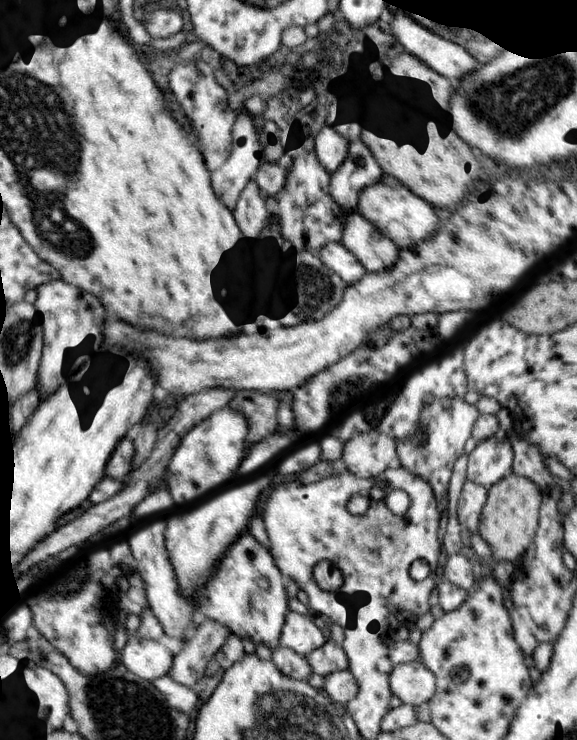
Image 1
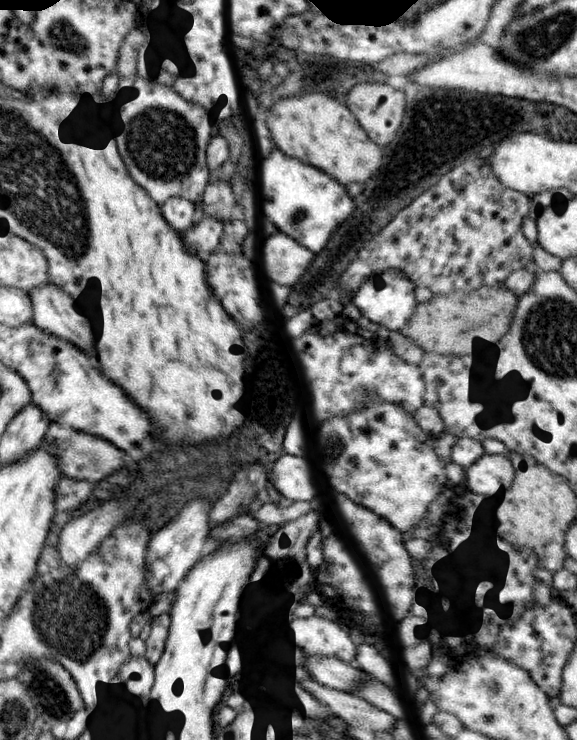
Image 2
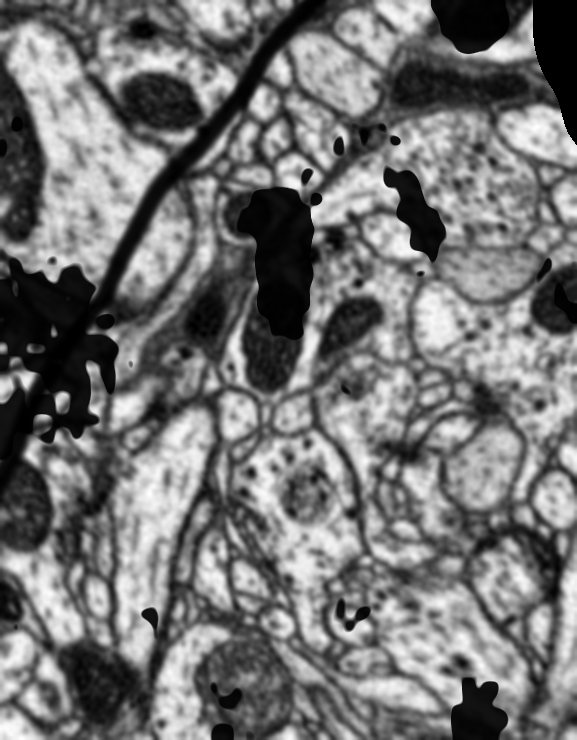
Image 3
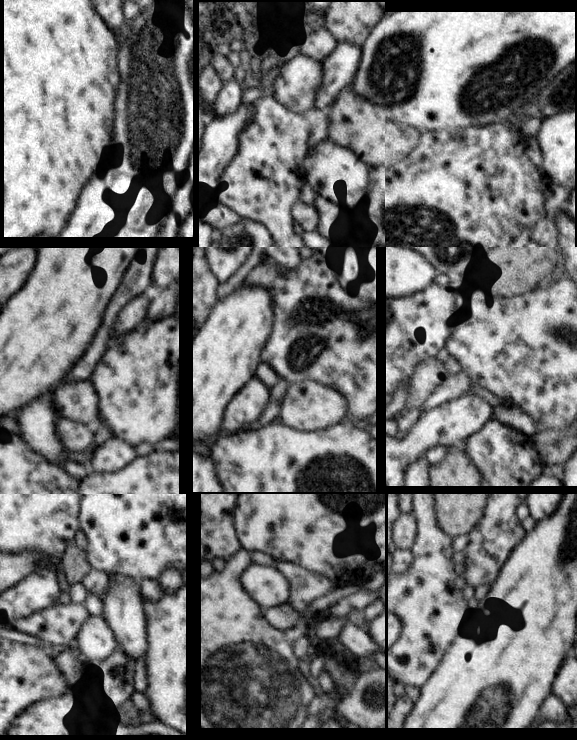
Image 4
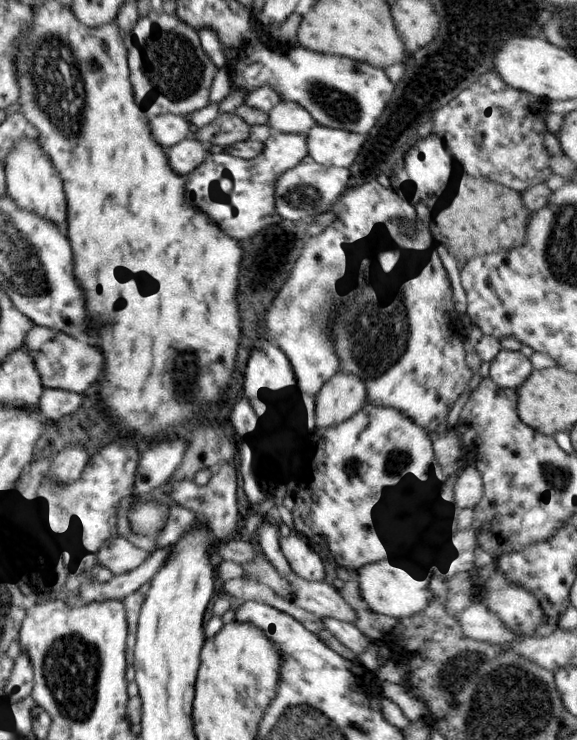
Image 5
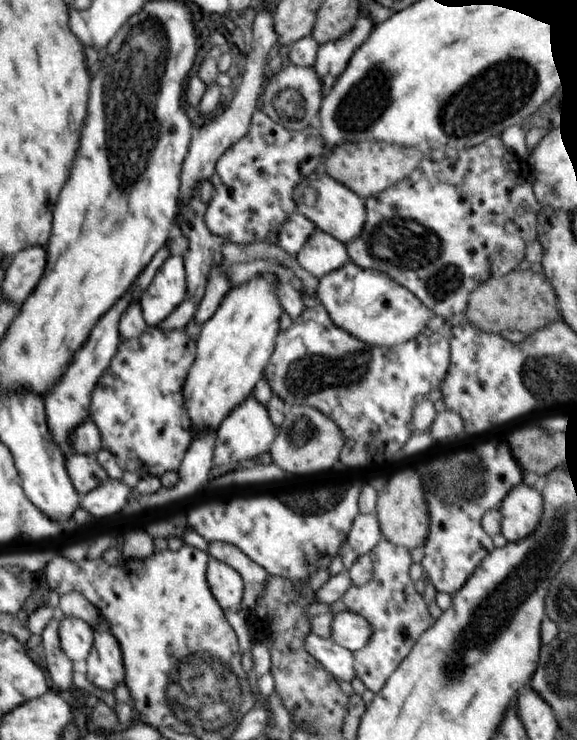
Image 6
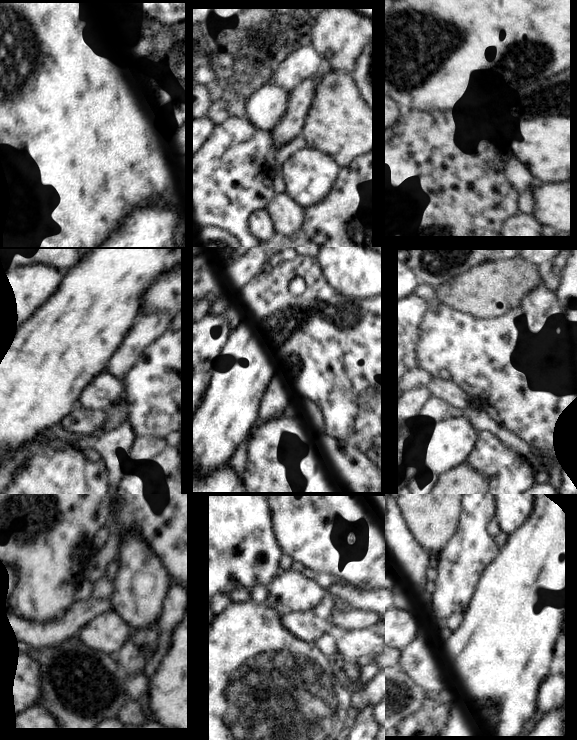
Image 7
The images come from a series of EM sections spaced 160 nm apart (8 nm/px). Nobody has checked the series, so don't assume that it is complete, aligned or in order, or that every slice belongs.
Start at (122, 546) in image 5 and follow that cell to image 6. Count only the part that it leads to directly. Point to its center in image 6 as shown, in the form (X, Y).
(77, 639)

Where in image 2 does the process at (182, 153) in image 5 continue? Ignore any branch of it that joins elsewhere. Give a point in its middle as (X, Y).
(206, 237)

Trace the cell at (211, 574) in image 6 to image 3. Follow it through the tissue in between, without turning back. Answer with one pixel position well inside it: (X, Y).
(246, 578)

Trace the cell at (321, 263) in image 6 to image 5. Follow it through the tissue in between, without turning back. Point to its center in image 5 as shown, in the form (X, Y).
(335, 148)

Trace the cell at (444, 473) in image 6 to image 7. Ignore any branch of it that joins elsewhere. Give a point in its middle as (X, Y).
(460, 564)

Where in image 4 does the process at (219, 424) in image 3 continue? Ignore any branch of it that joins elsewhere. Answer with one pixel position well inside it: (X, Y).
(248, 407)

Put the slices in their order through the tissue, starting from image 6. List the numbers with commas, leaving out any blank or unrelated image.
6, 4, 7, 1, 3, 2, 5

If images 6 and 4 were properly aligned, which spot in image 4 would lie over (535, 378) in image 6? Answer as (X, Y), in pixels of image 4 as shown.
(549, 330)

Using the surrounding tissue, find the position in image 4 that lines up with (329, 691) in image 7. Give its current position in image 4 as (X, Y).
(301, 680)

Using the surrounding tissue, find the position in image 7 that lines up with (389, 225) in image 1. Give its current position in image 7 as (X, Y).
(301, 182)

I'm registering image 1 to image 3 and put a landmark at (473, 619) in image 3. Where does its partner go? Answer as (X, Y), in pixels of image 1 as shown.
(505, 655)

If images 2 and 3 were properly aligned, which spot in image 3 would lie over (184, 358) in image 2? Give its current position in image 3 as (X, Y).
(123, 291)

